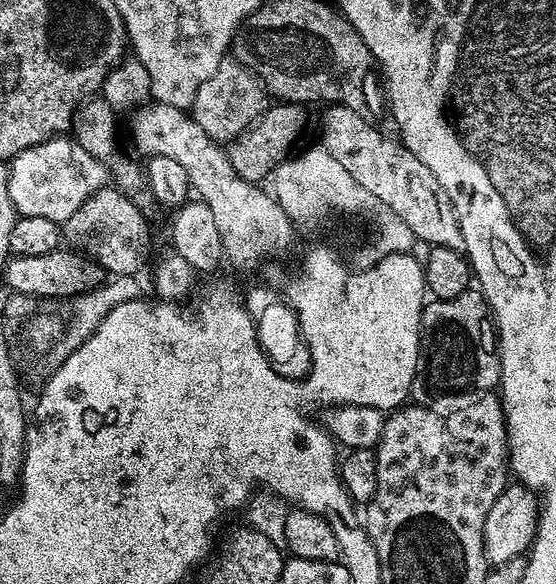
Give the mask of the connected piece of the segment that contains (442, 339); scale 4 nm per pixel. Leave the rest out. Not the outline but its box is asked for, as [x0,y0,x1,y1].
[420,289,500,395]

